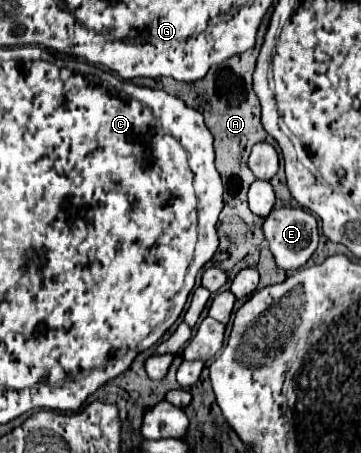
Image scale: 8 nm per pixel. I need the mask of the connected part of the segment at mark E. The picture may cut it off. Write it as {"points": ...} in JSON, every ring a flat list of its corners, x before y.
{"points":[[277,208,271,210,271,214,265,218,263,224,263,234,269,242,269,250,277,262,279,268,283,270,297,270,301,268,309,256,315,252,319,234,317,234,317,222,309,212,303,212,301,208]]}

